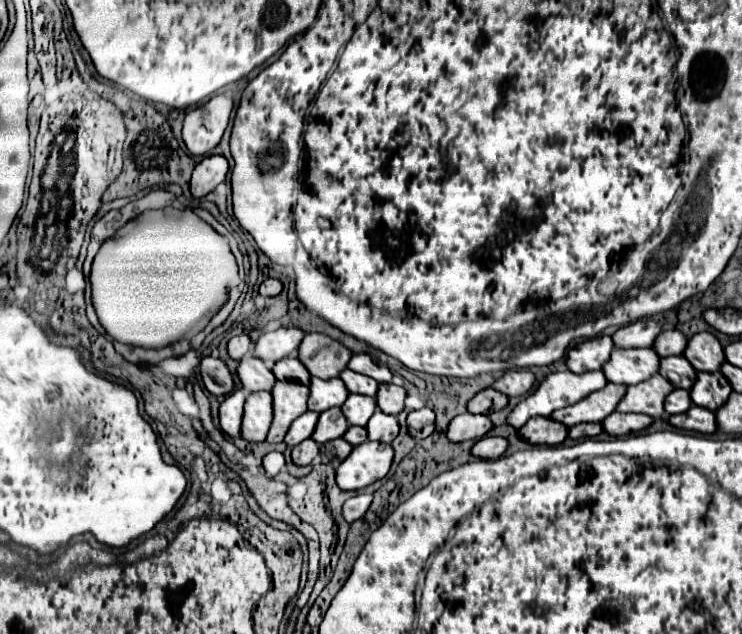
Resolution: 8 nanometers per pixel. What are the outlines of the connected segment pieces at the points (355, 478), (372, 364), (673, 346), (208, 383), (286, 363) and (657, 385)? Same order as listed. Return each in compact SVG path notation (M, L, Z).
M362 442L338 466L336 482L342 490L360 490L384 478L390 470L394 450L384 442Z
M354 354L348 362L348 368L354 370L354 372L360 372L360 374L366 374L366 376L372 376L376 382L390 382L392 380L392 372L382 364L378 362L376 358L372 358L370 354Z
M668 330L668 332L662 332L660 338L656 338L652 348L656 350L656 354L660 354L660 358L664 358L664 356L678 356L678 354L684 352L686 342L688 340L686 340L686 336L682 332Z
M212 356L202 358L200 376L202 376L206 390L214 396L228 396L234 390L232 374L220 358L212 358Z
M286 358L286 360L276 362L272 372L278 380L296 380L306 386L310 384L310 372L306 370L306 366L298 358Z
M660 374L652 378L628 386L628 394L624 402L620 402L618 412L638 412L652 418L660 418L664 414L664 400L674 390L674 386Z

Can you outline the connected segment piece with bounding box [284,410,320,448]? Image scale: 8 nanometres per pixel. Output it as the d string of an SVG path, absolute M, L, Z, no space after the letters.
M304 412L300 418L296 418L294 422L292 422L292 426L290 426L290 430L288 430L288 434L286 434L286 444L292 448L292 446L296 446L296 444L300 444L302 440L306 440L306 438L310 438L312 436L312 432L314 432L314 426L316 426L316 422L318 422L318 412Z

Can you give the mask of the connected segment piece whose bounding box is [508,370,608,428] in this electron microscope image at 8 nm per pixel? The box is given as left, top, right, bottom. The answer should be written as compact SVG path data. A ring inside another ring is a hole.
M564 370L564 372L552 372L546 376L546 380L538 386L536 392L532 392L526 400L522 400L514 410L512 414L508 416L508 424L514 426L514 428L522 428L526 424L526 420L534 418L534 416L550 416L554 410L560 410L560 408L566 408L570 404L576 404L580 402L582 398L586 398L588 394L604 388L608 384L608 380L604 378L602 372L584 372L584 374L574 374L570 370Z

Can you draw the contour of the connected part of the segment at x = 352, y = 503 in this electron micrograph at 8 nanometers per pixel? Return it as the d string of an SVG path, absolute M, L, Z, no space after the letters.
M358 494L350 500L344 502L344 518L348 522L354 522L354 520L360 520L366 510L370 508L370 502L372 502L372 494Z

